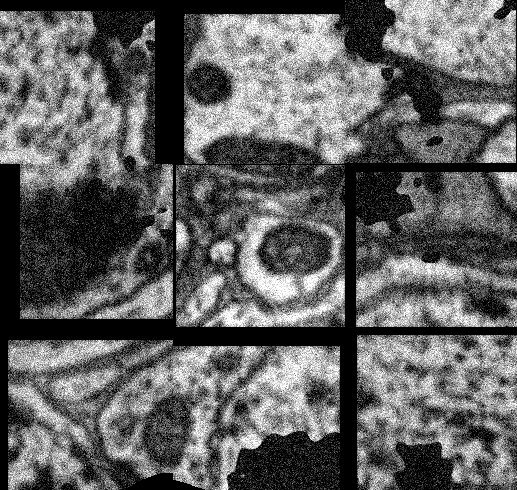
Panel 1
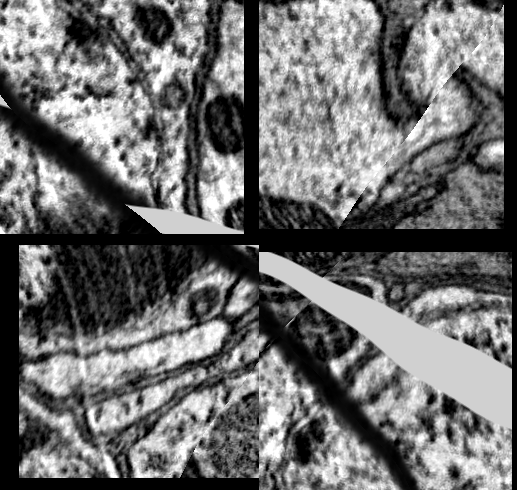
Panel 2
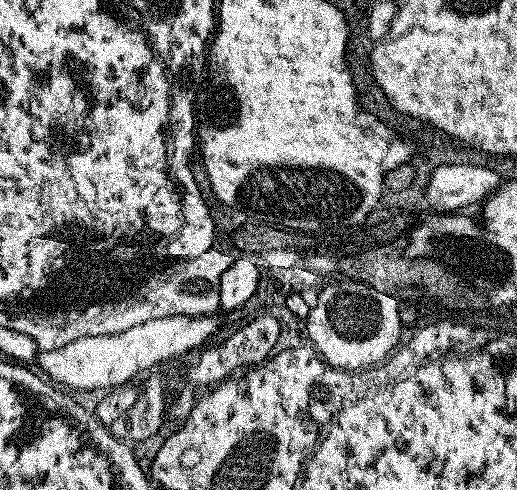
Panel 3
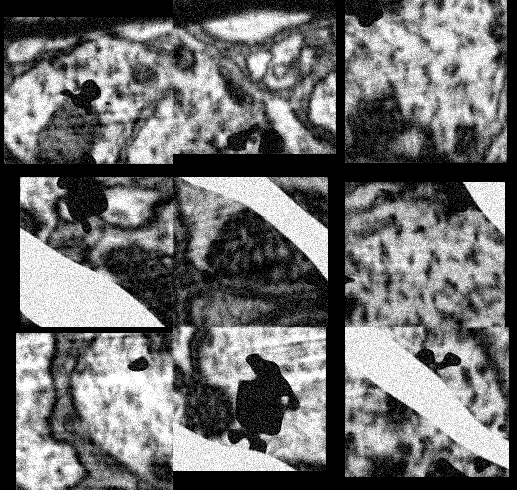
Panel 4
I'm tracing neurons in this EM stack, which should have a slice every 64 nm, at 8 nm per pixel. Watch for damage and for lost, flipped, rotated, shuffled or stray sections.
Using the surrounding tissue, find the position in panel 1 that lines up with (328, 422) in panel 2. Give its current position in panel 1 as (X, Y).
(257, 398)

